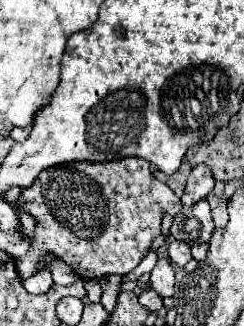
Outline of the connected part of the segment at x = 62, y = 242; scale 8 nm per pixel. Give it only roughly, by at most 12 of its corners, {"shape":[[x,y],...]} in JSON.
{"shape":[[139,157],[47,167],[19,277],[127,275],[181,199]]}

